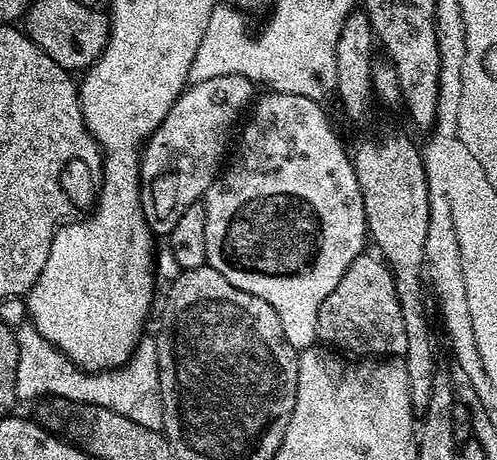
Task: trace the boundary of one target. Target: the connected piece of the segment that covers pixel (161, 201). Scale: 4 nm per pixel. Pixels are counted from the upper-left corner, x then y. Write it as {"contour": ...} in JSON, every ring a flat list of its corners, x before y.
{"contour":[[221,74,221,78,188,83,177,102,173,102,169,114,165,114,161,126,157,126,142,149,139,161,143,221,156,237,166,238,173,226,177,226,181,214,206,196,209,186,224,167,231,127,240,123,256,96,255,81,241,74]]}

